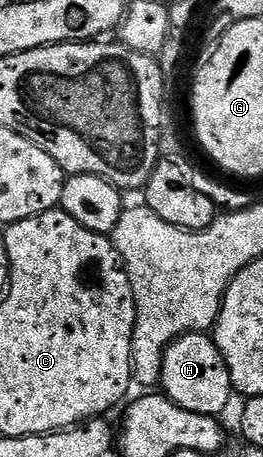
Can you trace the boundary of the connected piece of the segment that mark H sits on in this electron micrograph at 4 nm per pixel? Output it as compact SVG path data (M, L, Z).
M200 332L180 336L170 344L161 367L160 387L164 395L183 410L204 416L220 417L229 399L235 396L233 379L223 354L217 348L217 341L212 335Z

